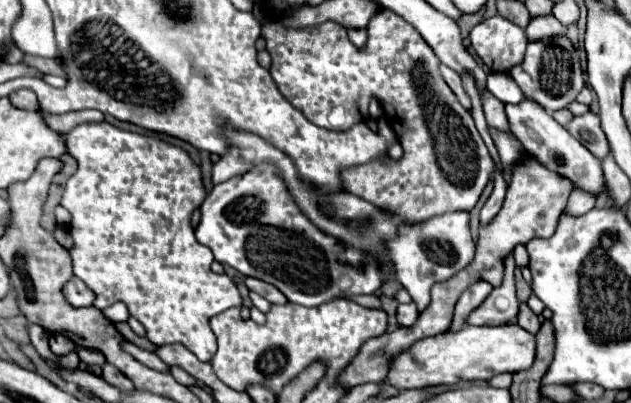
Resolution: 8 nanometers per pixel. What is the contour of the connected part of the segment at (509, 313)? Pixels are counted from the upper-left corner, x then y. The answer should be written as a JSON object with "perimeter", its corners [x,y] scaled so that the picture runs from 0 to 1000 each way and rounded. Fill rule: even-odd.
{"perimeter":[[[813,630],[800,643],[799,700],[796,710],[783,715],[777,734],[758,759],[745,784],[742,804],[751,809],[792,809],[805,804],[811,789],[821,784],[821,739],[815,710],[815,672],[818,667]]]}

